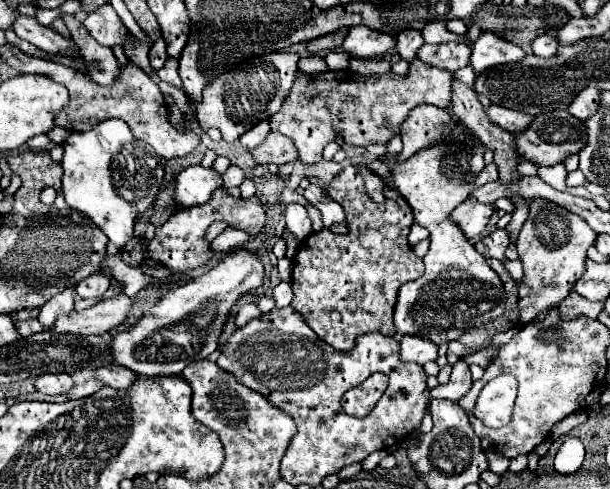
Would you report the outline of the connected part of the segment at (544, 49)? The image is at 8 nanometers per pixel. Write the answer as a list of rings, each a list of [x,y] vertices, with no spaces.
[[[539,35],[533,41],[533,53],[537,57],[555,57],[557,55],[557,41],[553,39],[553,35]]]

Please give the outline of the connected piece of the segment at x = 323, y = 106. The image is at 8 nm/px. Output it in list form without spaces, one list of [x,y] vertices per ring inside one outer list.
[[[415,57],[409,65],[409,73],[405,77],[387,74],[359,75],[353,71],[327,71],[321,75],[313,75],[311,79],[305,79],[305,75],[299,71],[297,73],[297,85],[293,85],[289,97],[285,99],[285,105],[281,107],[279,113],[275,113],[269,123],[273,131],[279,131],[287,137],[293,139],[293,143],[299,149],[299,159],[303,163],[317,163],[323,155],[323,149],[327,143],[335,141],[335,133],[343,135],[345,143],[367,147],[371,143],[387,143],[391,137],[399,133],[399,123],[405,121],[407,113],[423,103],[435,105],[445,109],[451,103],[451,81],[453,75],[451,71],[433,67],[429,63],[423,63],[419,57]]]

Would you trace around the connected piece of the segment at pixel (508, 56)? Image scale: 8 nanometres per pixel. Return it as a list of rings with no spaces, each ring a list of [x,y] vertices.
[[[481,33],[481,37],[473,45],[473,55],[471,55],[471,67],[475,75],[481,75],[483,71],[491,67],[499,67],[505,63],[517,63],[525,59],[527,53],[525,49],[493,35],[493,33]]]

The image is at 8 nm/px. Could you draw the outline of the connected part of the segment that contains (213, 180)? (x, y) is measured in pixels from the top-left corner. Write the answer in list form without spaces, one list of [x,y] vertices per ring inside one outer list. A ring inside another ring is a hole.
[[[191,165],[177,175],[175,199],[183,207],[203,205],[211,199],[211,193],[221,185],[223,185],[223,179],[217,171],[205,169],[201,165]]]

